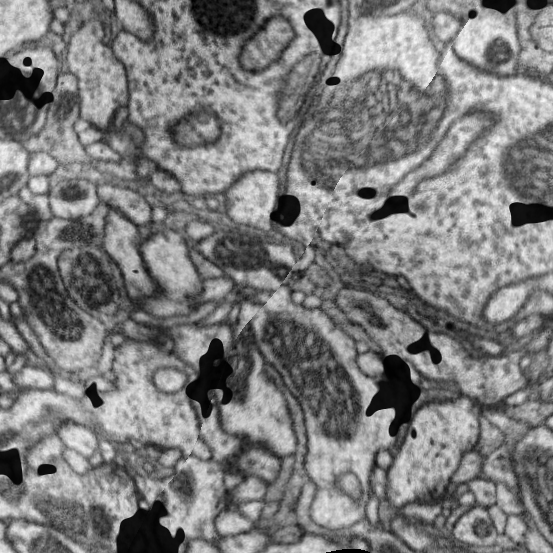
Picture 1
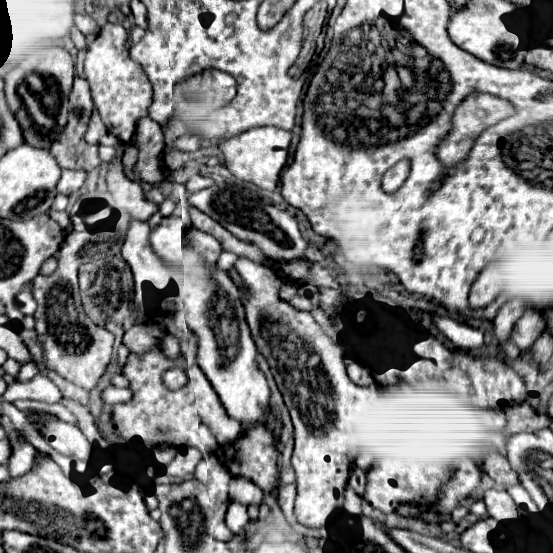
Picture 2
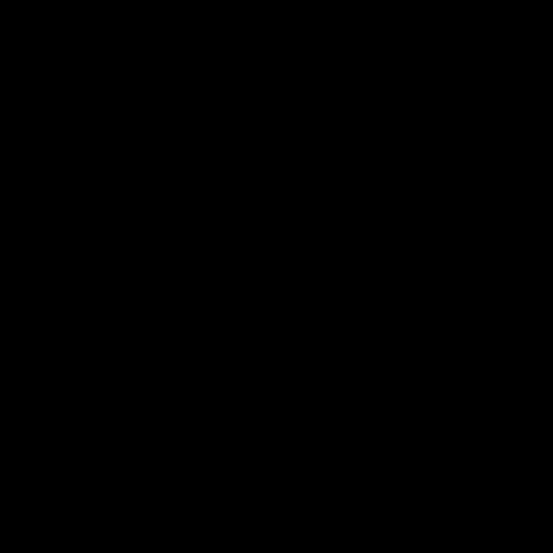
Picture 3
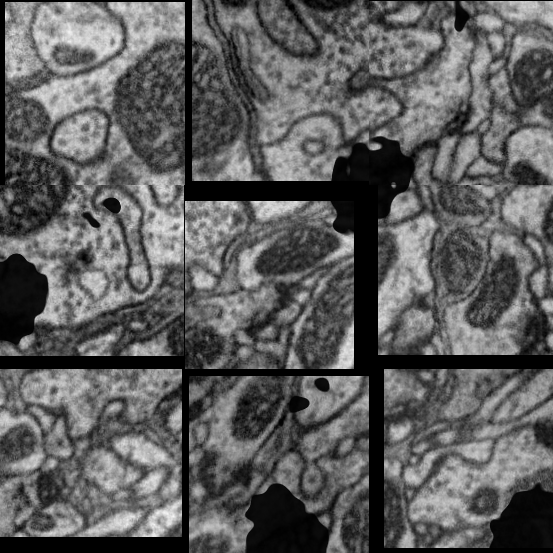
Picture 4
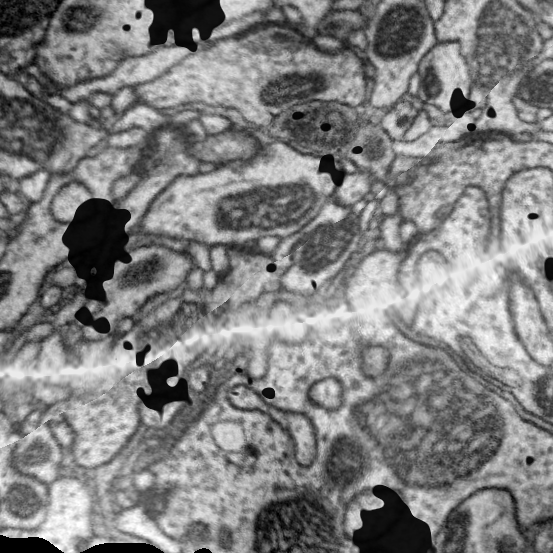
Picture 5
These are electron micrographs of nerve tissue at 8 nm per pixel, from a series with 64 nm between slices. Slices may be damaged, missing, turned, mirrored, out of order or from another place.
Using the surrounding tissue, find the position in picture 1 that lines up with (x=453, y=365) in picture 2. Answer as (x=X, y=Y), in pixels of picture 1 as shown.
(x=463, y=368)

